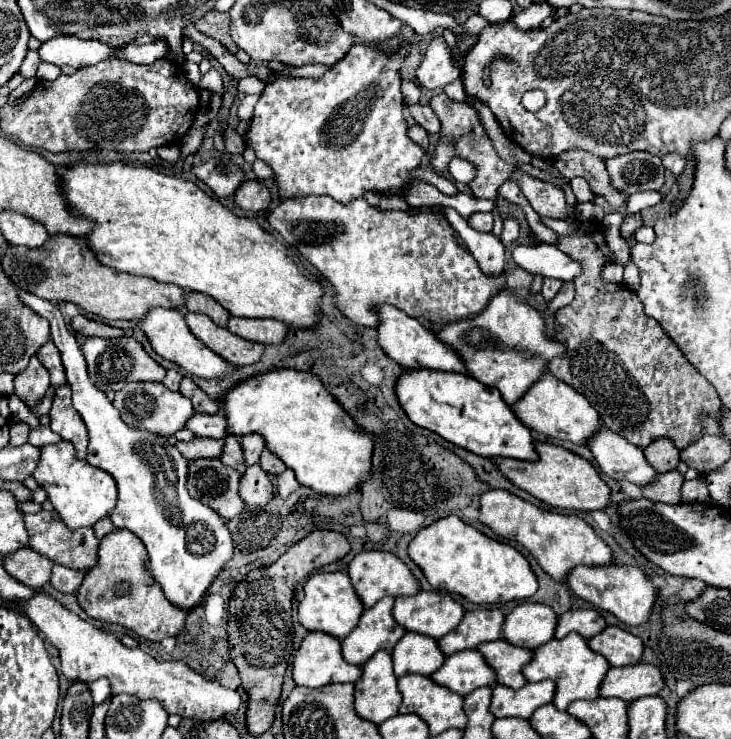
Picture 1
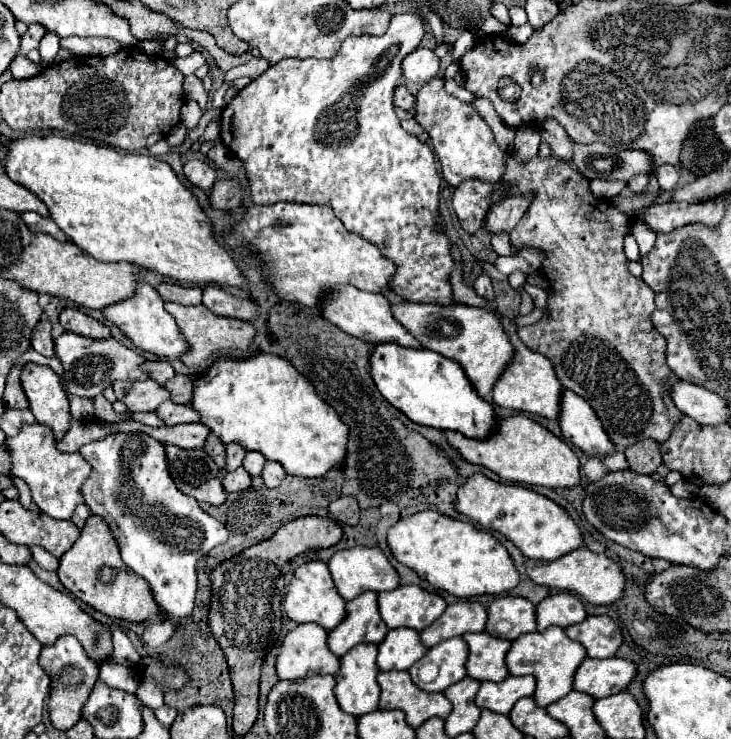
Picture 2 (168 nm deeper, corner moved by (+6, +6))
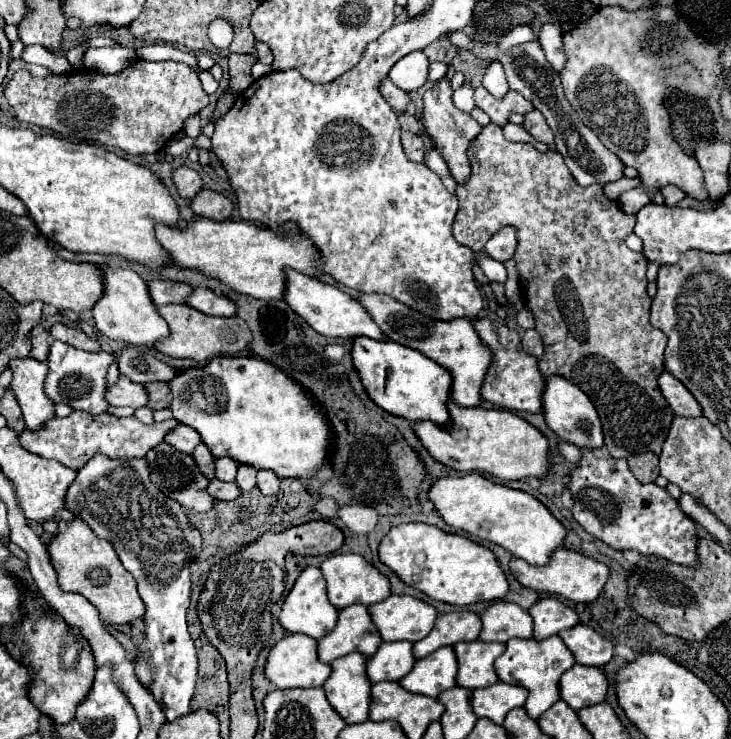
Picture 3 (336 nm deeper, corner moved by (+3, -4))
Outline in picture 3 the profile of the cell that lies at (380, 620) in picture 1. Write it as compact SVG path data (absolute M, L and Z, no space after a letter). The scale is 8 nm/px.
M348 606L338 612L336 628L318 640L318 658L320 662L332 664L336 658L346 656L350 652L360 652L370 658L382 638L368 616L366 606Z

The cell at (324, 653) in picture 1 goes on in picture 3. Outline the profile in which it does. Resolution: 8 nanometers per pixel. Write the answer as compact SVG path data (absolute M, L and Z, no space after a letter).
M288 634L282 640L278 640L266 658L264 664L264 676L268 682L272 682L276 688L314 688L322 686L324 680L330 676L330 666L322 664L316 654L316 640L306 634Z

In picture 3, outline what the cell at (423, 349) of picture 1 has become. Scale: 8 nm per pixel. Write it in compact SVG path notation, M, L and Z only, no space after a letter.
M286 270L286 286L284 286L284 302L290 306L292 312L296 312L300 318L304 318L316 332L330 336L330 338L354 338L354 336L368 336L374 340L386 338L376 322L370 318L370 314L348 294L338 290L332 284L326 284L322 280L316 280L308 274Z

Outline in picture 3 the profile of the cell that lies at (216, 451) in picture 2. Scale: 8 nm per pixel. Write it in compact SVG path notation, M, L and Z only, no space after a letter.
M198 444L196 452L192 452L192 458L200 466L204 476L208 476L212 480L214 478L214 456L210 454L210 450L204 444Z

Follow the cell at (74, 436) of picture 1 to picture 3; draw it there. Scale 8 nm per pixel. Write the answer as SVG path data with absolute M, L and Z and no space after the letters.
M12 358L8 362L12 370L10 390L14 392L22 416L28 428L38 430L46 420L54 416L54 404L44 394L44 378L48 374L48 366L34 358Z

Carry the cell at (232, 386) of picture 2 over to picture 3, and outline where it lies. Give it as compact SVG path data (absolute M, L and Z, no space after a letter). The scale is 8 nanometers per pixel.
M220 356L212 358L204 366L194 366L178 372L172 382L172 402L170 410L180 424L192 426L202 442L210 448L216 458L228 456L240 464L254 466L256 470L268 468L278 478L310 478L324 464L330 452L330 430L324 410L318 402L308 398L310 394L290 380L274 364L264 362L256 356Z

